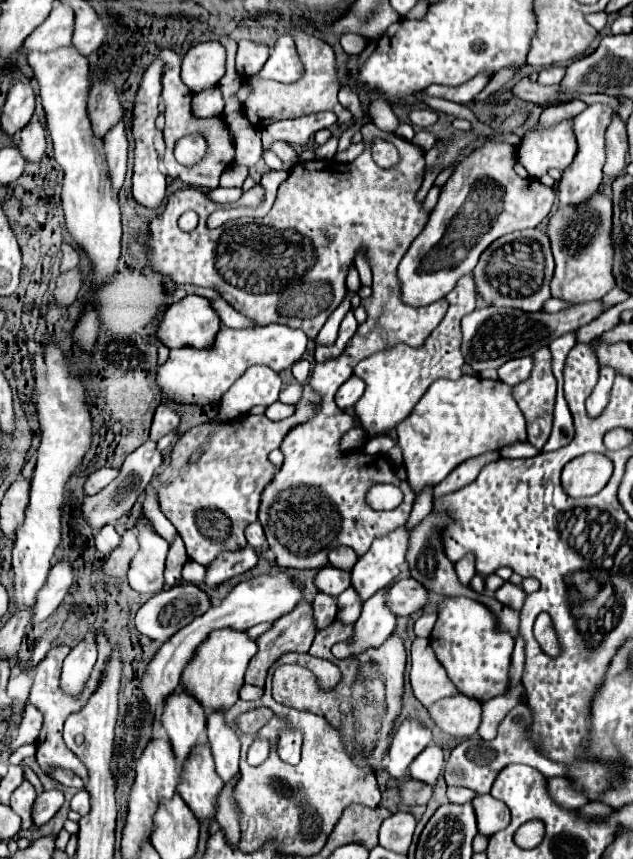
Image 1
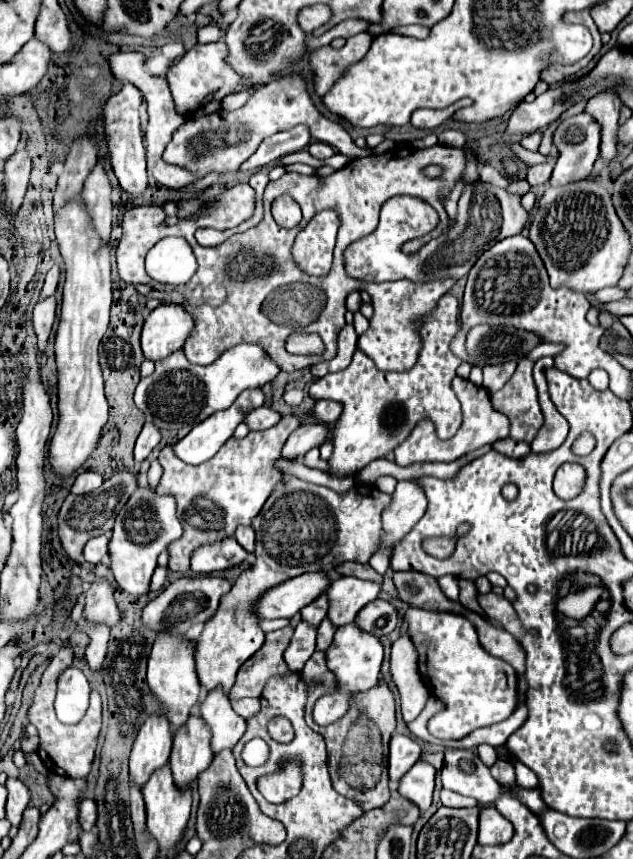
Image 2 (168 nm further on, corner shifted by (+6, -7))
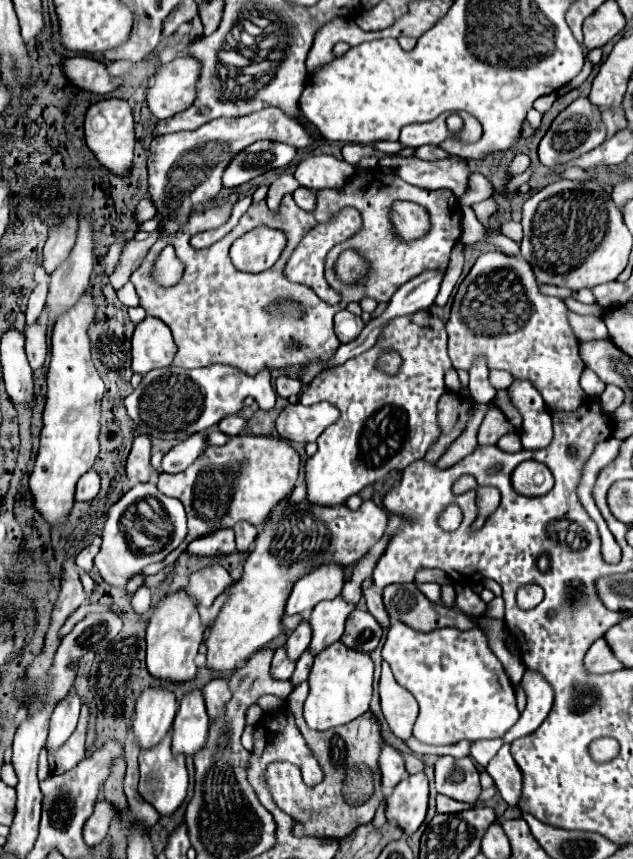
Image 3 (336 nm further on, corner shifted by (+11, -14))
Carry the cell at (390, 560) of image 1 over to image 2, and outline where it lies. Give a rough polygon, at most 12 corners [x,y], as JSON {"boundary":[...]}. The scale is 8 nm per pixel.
{"boundary":[[339,577],[327,591],[335,627],[353,623],[381,585]]}

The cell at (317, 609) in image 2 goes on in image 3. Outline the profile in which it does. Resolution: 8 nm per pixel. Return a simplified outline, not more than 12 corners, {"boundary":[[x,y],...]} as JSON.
{"boundary":[[308,618],[290,634],[288,658],[298,660],[308,648],[312,626]]}

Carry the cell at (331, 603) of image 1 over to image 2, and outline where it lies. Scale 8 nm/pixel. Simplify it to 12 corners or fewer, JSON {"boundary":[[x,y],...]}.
{"boundary":[[303,621],[295,627],[283,659],[301,671],[313,655],[317,631]]}

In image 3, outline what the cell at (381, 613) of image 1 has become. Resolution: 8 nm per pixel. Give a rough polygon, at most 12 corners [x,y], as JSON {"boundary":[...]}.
{"boundary":[[324,648],[310,670],[304,720],[324,732],[370,708],[368,654]]}

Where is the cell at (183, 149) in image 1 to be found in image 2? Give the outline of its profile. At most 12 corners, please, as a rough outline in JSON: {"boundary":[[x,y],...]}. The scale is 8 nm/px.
{"boundary":[[299,75],[237,111],[187,119],[163,153],[205,177],[237,171],[261,139],[307,125],[335,147]]}

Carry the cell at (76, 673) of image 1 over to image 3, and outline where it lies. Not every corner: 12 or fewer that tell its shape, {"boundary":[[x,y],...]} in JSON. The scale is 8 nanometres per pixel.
{"boundary":[[80,696],[60,700],[50,718],[48,748],[72,736],[80,716]]}

